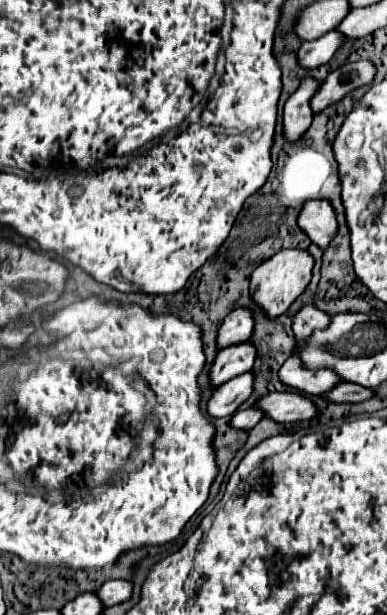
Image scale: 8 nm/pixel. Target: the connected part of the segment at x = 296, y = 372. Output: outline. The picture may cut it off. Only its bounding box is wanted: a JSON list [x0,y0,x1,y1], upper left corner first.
[279,356,343,396]

